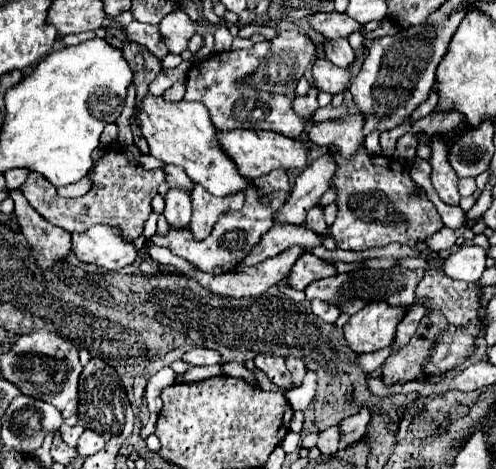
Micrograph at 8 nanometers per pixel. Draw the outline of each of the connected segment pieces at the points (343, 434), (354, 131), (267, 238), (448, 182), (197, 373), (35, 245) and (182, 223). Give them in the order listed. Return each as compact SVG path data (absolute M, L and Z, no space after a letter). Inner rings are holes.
M360 410L352 418L342 420L338 424L338 428L340 428L340 448L344 450L344 448L354 446L356 442L360 442L362 436L366 434L368 422L370 422L370 410Z
M352 114L330 122L318 122L312 124L308 130L308 142L314 146L330 146L340 150L342 156L348 158L348 154L356 154L356 150L364 144L364 116Z
M272 226L272 230L268 230L268 234L264 234L264 238L260 238L260 242L252 248L252 254L248 254L248 258L244 258L244 262L240 262L240 266L232 268L234 272L242 270L244 266L256 266L260 262L264 262L266 258L272 258L276 254L280 254L282 250L290 248L290 246L306 246L306 248L314 248L320 246L322 240L320 236L316 236L312 230L300 226Z
M440 136L432 138L432 158L430 158L430 166L432 166L432 186L436 188L438 196L442 202L456 206L460 200L458 194L458 176L452 170L450 162L446 160L446 148L444 148L444 140Z
M212 364L212 366L194 366L190 370L186 370L184 378L180 382L188 384L188 382L198 382L198 380L206 380L206 378L214 378L222 374L222 366L220 364Z
M20 190L10 194L16 208L14 214L22 226L22 234L30 244L30 250L36 256L36 264L42 270L52 268L56 262L64 260L70 254L70 232L52 226L44 220L24 198Z
M170 188L168 194L164 196L164 216L172 228L186 228L192 216L192 206L190 206L190 192L188 190L176 190Z

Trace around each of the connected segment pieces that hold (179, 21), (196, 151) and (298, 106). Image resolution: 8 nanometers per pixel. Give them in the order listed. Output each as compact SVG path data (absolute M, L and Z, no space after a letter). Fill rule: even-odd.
M176 10L160 22L160 38L168 46L170 54L182 54L188 48L188 40L200 30L198 22L192 22L184 10Z
M146 94L140 100L140 110L136 112L136 122L140 134L150 146L150 154L164 164L180 166L188 178L202 184L214 196L228 196L232 192L244 192L250 182L242 178L236 164L222 152L216 142L216 126L210 120L208 110L200 102L166 102L162 96Z
M312 84L310 92L308 92L306 96L296 96L296 100L294 100L294 110L296 110L304 120L308 120L308 118L314 114L316 108L318 108L318 88Z

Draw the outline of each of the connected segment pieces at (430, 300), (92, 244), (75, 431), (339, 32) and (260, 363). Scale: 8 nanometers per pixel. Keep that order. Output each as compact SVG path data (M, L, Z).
M426 270L416 288L416 296L424 300L428 312L442 312L452 326L462 326L480 314L480 286L462 284L438 270Z
M92 226L88 232L72 234L72 252L80 262L96 264L116 272L136 260L132 242L124 242L120 230L110 226Z
M62 424L62 426L60 426L62 440L64 440L70 448L76 446L76 442L78 442L78 438L80 438L82 432L84 432L84 426L82 426L82 424L76 424L76 426L66 426L66 424Z
M316 12L308 18L308 24L324 34L324 38L348 38L352 32L360 30L360 24L352 20L348 14L338 14L338 12Z
M260 354L258 358L254 358L254 364L256 364L258 370L262 370L268 376L268 380L272 384L290 388L290 372L288 372L282 356L266 356L266 354Z

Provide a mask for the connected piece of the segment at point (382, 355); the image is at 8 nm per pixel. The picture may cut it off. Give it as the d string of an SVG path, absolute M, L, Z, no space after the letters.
M390 344L390 346L384 348L384 350L378 350L378 352L372 352L372 354L362 354L362 356L358 358L358 364L362 366L364 372L374 372L374 370L378 370L378 368L384 364L384 360L392 354L392 350L394 350L394 346Z

